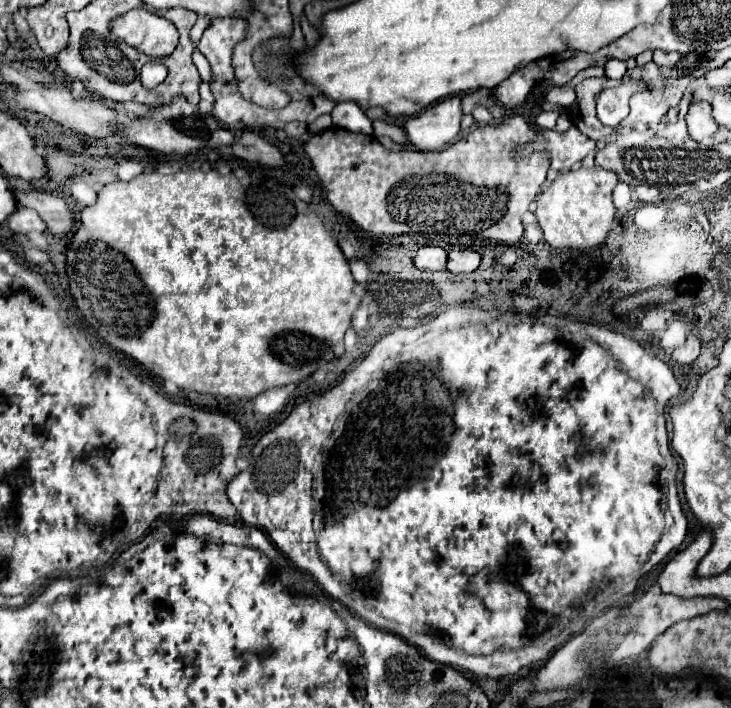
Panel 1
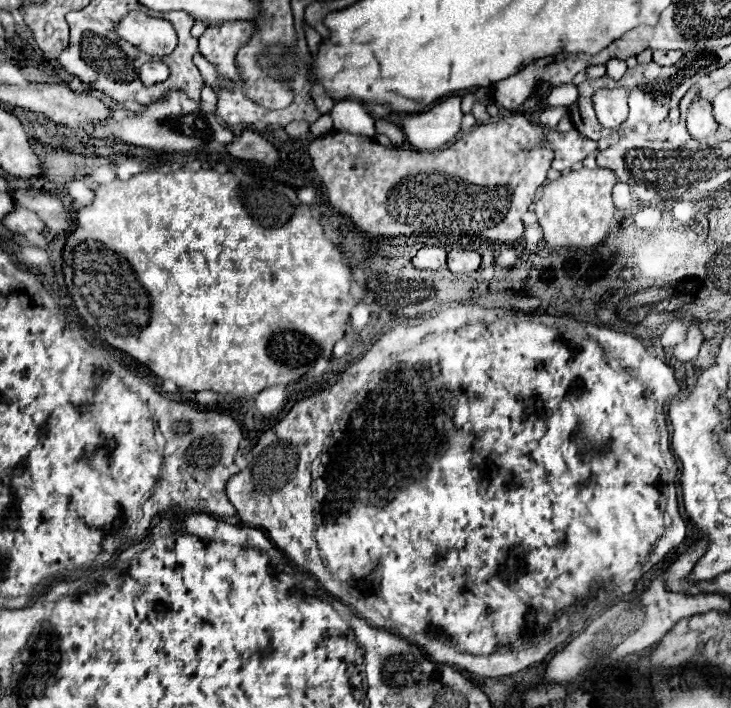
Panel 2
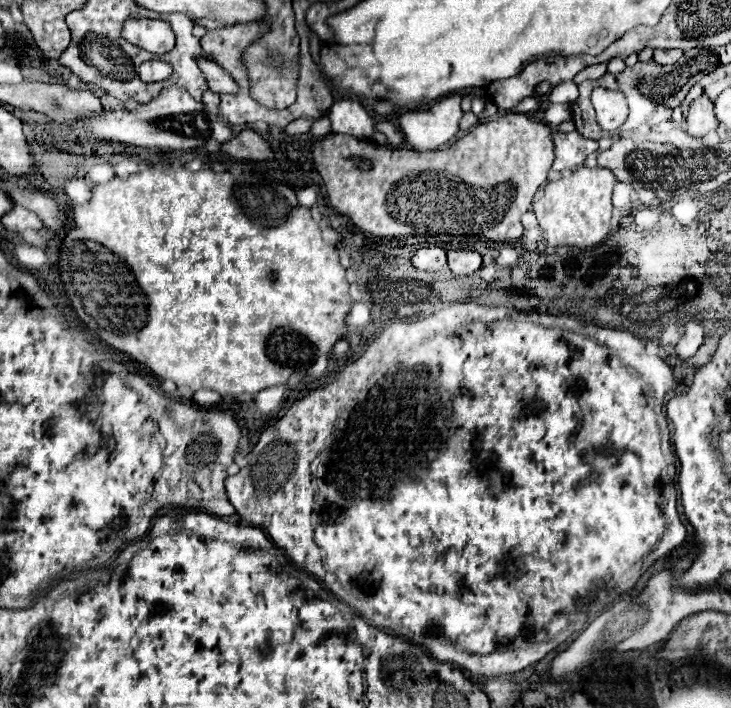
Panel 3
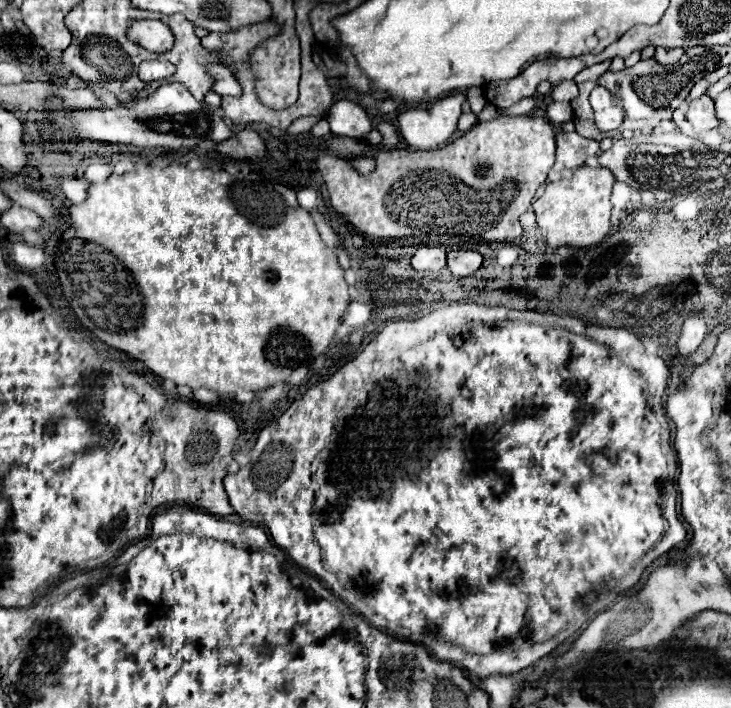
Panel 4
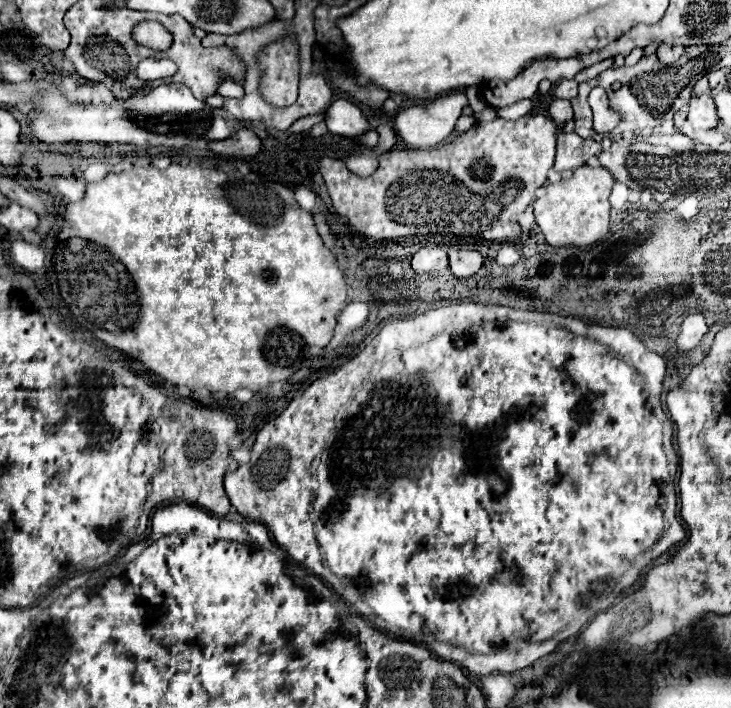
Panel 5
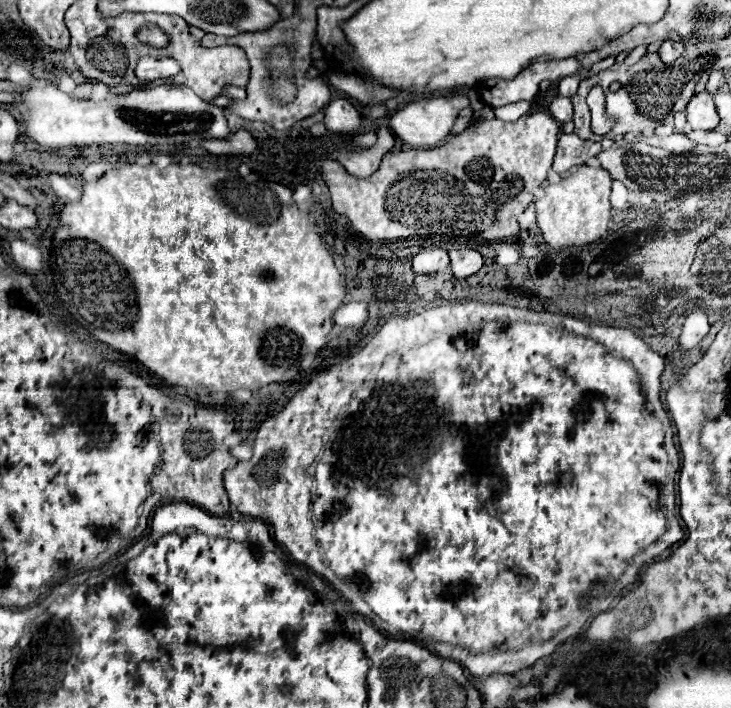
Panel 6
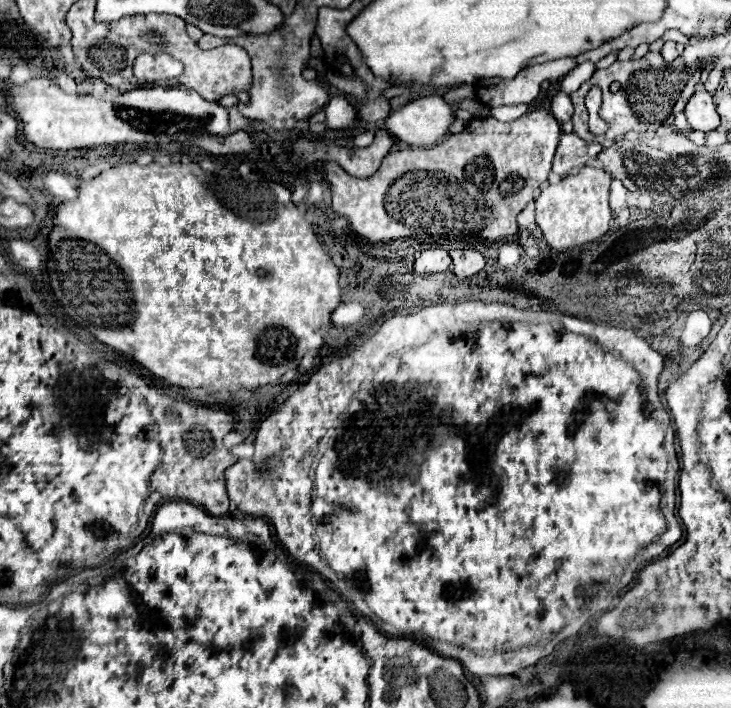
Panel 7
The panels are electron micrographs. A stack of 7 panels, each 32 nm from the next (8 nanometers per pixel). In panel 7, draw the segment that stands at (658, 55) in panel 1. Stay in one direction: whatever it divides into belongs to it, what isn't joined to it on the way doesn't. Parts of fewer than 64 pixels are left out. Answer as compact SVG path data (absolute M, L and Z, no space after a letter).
M666 42L666 44L662 46L660 54L662 54L664 62L674 62L674 60L682 54L682 50L684 50L684 44L678 44L678 42Z

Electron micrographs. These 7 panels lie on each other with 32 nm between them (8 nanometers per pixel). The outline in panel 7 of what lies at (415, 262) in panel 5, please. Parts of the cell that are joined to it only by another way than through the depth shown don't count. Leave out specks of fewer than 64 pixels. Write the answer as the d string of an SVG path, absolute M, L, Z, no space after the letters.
M436 248L436 250L424 250L416 260L414 260L414 272L416 274L436 274L444 272L450 266L450 256L446 250Z

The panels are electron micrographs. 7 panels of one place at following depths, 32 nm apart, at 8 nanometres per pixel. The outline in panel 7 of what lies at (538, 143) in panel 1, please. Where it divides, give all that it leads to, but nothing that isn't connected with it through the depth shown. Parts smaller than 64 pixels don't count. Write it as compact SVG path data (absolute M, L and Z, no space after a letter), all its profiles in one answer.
M562 134L554 154L552 170L560 176L566 176L568 172L572 172L572 168L582 168L598 152L602 152L600 144L586 142L576 134Z

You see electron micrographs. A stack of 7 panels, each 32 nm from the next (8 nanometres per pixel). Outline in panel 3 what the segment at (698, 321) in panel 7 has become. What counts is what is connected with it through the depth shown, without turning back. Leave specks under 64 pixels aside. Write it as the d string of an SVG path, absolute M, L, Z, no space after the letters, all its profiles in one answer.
M690 320L690 322L686 324L686 334L684 334L684 338L682 338L682 340L678 342L678 346L676 346L676 356L678 356L680 360L692 358L692 356L698 352L702 340L704 340L702 322Z

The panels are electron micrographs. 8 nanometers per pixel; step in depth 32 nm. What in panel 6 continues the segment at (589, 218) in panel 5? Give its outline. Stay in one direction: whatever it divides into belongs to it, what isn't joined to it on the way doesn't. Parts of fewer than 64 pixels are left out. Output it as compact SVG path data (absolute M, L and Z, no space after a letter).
M582 166L558 184L548 184L544 196L536 200L536 224L552 248L584 246L602 238L610 230L610 186L612 176L604 168Z

